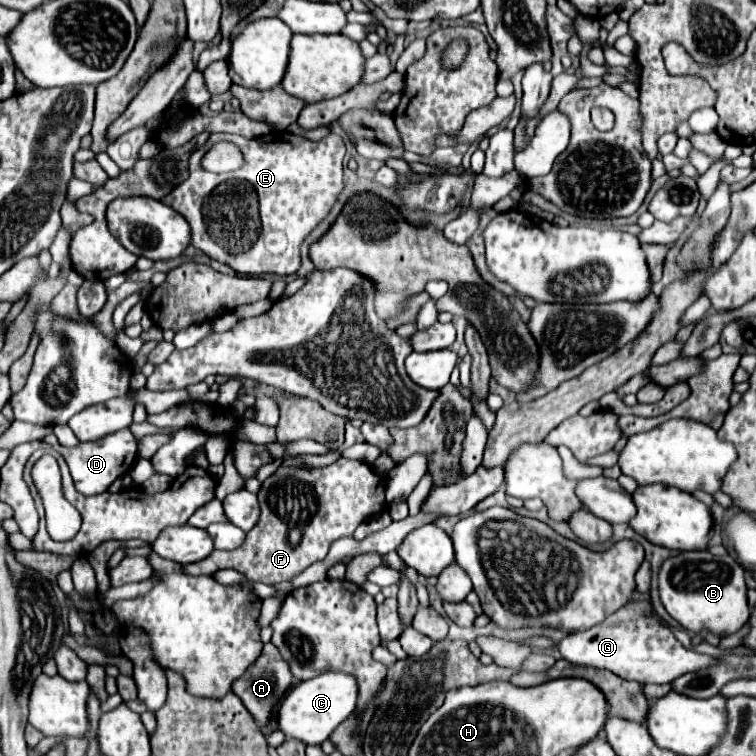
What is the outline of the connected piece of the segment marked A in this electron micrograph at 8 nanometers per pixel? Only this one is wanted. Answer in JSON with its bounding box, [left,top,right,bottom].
[233,643,293,725]

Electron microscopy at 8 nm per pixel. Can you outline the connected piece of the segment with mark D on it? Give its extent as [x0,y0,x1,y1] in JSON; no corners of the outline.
[57,429,137,495]

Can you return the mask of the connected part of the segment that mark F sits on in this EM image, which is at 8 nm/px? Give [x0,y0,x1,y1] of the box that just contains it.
[181,459,385,585]

